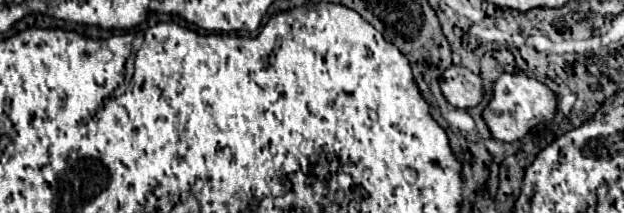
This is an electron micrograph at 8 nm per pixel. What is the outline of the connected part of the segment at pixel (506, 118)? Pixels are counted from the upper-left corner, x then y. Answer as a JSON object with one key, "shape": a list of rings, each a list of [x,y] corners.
{"shape":[[[501,74],[499,80],[495,82],[495,94],[493,100],[487,104],[483,118],[495,140],[515,142],[521,140],[533,126],[541,122],[551,122],[555,118],[555,112],[557,112],[557,96],[549,86],[537,82],[535,78]]]}

